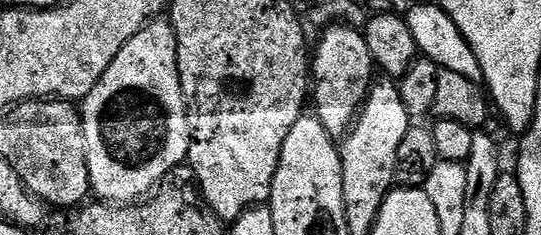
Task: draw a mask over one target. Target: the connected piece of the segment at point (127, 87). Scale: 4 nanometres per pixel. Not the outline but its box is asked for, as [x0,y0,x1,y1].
[81,17,191,205]

